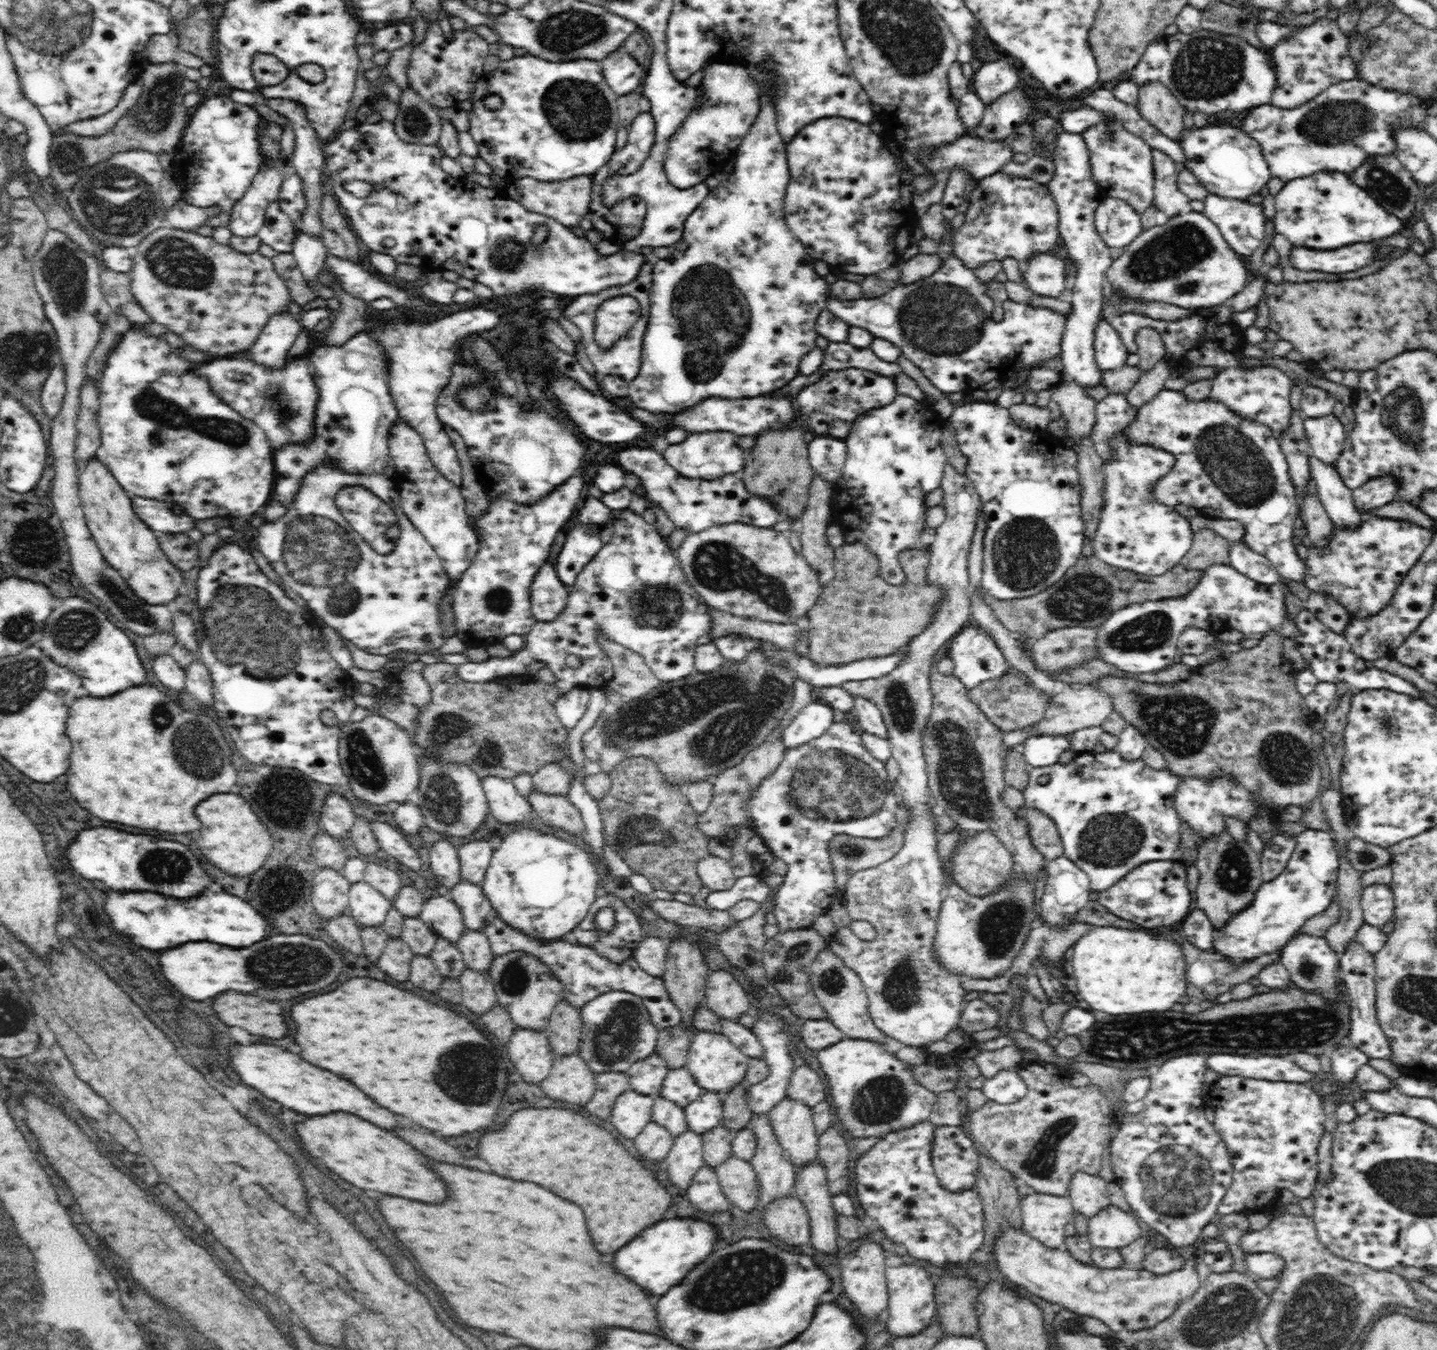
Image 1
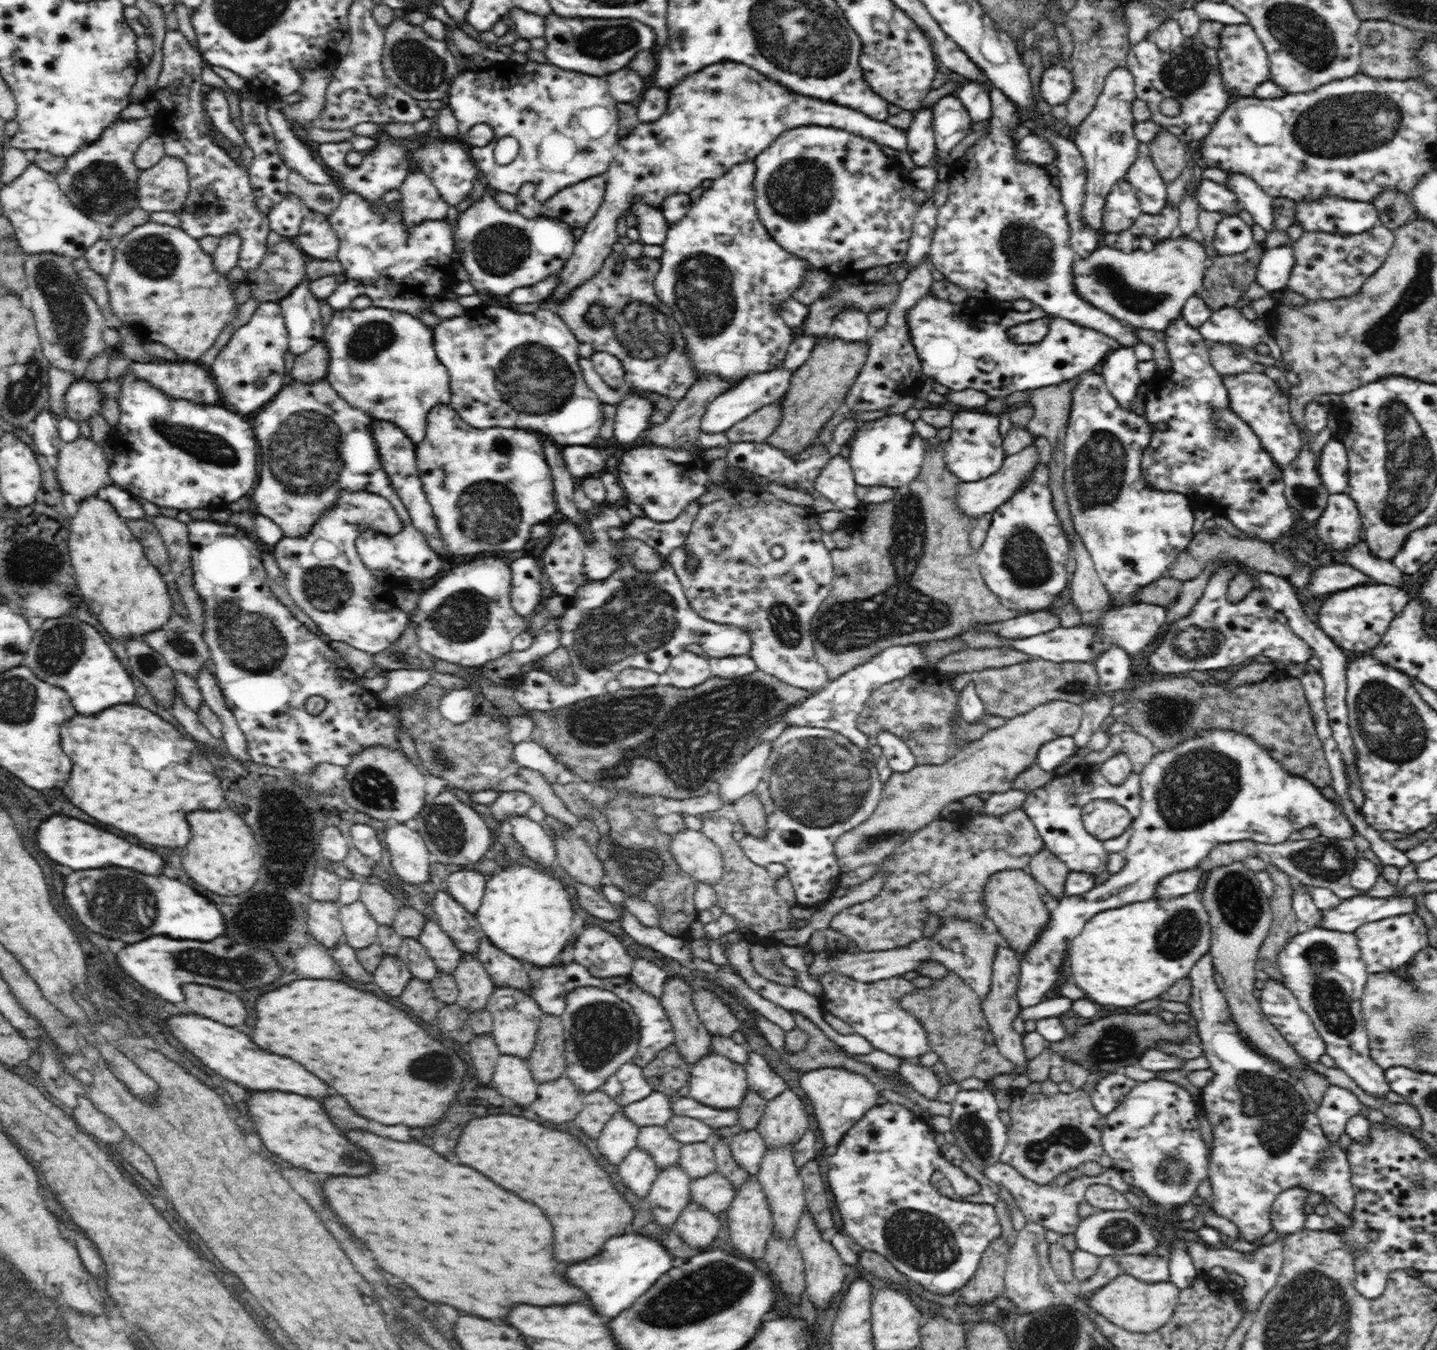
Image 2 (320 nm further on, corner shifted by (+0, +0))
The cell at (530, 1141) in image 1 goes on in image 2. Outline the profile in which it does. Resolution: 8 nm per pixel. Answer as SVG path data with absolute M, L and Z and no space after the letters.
M508 1114L474 1118L460 1134L456 1156L462 1164L472 1166L498 1182L498 1186L514 1190L514 1194L520 1198L530 1198L530 1202L538 1202L538 1206L546 1210L546 1218L554 1222L554 1254L558 1254L560 1262L584 1260L598 1254L610 1236L620 1236L624 1228L632 1224L634 1212L628 1202L624 1202L620 1192L612 1186L608 1174L600 1170L586 1146L566 1132L548 1130L532 1120Z

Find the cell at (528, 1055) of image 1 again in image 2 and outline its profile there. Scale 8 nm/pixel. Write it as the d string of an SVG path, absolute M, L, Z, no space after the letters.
M500 1055L494 1067L491 1085L502 1096L512 1098L516 1104L530 1106L537 1097L539 1083L532 1078L526 1060Z

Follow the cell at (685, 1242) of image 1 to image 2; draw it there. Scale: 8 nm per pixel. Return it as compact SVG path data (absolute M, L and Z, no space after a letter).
M626 1234L618 1238L610 1238L600 1254L570 1266L570 1282L578 1286L586 1298L590 1298L590 1306L598 1310L598 1314L606 1318L616 1318L626 1308L630 1308L663 1274L672 1268L672 1256L660 1246L656 1240Z

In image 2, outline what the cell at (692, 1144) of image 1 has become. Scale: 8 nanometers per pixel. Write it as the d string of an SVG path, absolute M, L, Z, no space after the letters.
M679 1164L658 1173L646 1196L656 1224L673 1226L680 1213L691 1202L691 1182L692 1178Z

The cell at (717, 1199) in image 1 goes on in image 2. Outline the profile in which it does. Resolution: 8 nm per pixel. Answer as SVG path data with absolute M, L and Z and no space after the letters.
M690 1202L673 1224L676 1234L680 1234L678 1242L686 1242L694 1248L710 1246L720 1230L718 1219L717 1214Z

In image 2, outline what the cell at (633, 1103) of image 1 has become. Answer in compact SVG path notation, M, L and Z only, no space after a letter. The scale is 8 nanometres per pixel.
M624 1112L617 1113L602 1129L598 1137L598 1152L614 1166L637 1146L640 1127L626 1118Z

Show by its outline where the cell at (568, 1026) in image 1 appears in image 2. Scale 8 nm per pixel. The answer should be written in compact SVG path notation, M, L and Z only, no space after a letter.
M543 1014L537 1042L526 1060L532 1078L542 1084L560 1078L566 1068L565 1036L558 1016Z

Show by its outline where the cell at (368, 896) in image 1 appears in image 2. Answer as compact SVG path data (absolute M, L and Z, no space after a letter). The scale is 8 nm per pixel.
M360 900L340 905L339 917L343 926L344 942L360 949L377 942L380 925L372 918Z

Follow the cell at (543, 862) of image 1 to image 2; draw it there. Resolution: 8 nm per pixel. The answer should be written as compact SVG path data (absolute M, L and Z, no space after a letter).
M512 866L500 874L496 872L494 876L488 876L481 905L474 915L487 940L529 966L552 966L557 962L556 956L571 942L574 906L568 888L536 868Z

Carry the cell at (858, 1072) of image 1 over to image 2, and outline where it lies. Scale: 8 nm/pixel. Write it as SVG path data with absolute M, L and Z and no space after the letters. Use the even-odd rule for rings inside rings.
M826 1066L806 1071L800 1076L799 1084L812 1102L812 1110L818 1122L820 1136L826 1147L835 1147L841 1138L870 1112L882 1105L881 1088L876 1086L860 1071L846 1070L845 1067ZM881 1100L878 1104L878 1101Z

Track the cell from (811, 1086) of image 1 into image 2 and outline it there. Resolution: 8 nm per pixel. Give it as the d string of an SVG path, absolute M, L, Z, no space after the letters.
M788 1088L767 1101L765 1114L757 1125L757 1131L767 1148L793 1147L808 1130L809 1124L804 1102Z

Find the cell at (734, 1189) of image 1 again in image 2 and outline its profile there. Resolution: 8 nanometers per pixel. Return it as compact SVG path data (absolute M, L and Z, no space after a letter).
M717 1170L690 1183L691 1202L714 1214L726 1211L736 1196L736 1188Z

